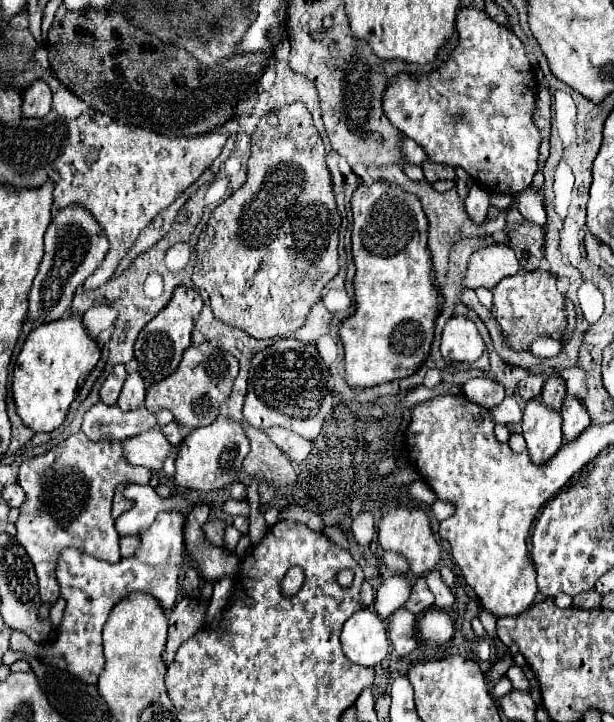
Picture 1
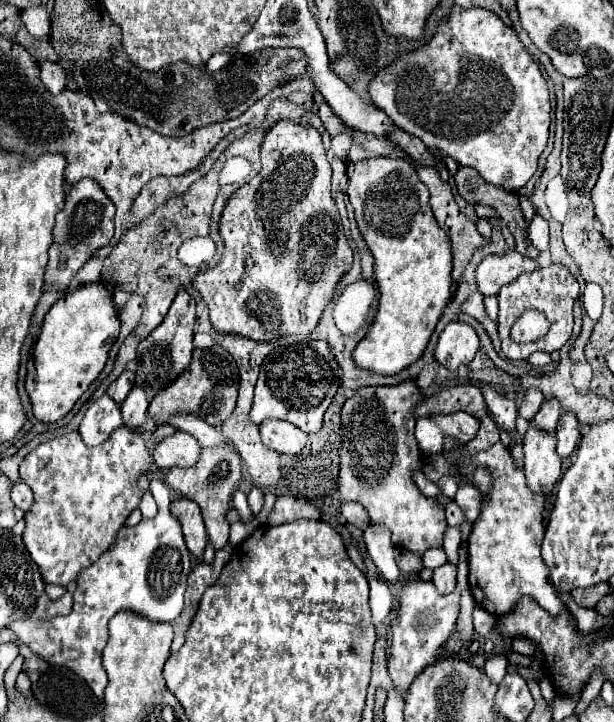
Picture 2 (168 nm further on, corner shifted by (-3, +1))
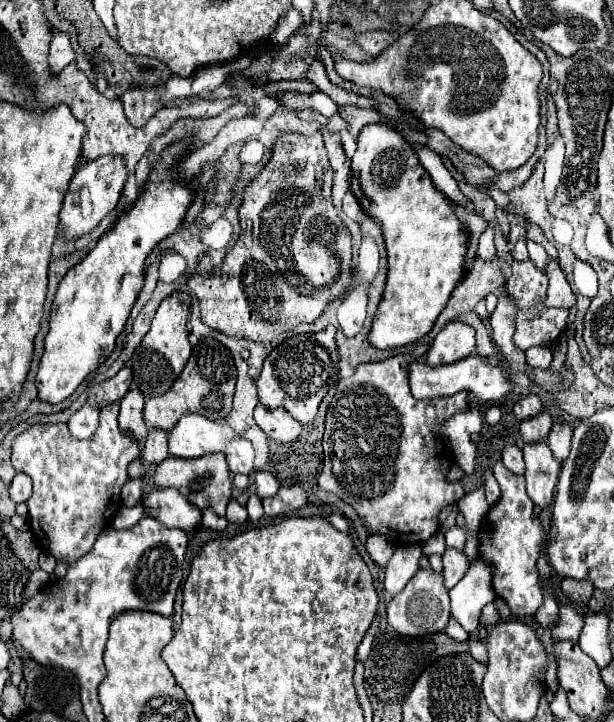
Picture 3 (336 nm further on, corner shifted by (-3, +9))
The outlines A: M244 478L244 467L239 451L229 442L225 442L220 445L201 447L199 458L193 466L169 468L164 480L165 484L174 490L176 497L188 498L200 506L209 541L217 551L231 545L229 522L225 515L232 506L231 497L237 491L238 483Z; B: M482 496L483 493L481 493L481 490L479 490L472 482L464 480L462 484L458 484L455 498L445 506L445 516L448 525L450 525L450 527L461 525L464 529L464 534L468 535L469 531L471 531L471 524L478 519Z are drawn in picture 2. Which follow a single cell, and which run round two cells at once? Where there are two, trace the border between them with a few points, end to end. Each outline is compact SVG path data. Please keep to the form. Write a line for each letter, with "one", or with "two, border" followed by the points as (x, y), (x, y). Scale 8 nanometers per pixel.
A: one
B: two, border (453, 501), (461, 509), (464, 520), (470, 525)

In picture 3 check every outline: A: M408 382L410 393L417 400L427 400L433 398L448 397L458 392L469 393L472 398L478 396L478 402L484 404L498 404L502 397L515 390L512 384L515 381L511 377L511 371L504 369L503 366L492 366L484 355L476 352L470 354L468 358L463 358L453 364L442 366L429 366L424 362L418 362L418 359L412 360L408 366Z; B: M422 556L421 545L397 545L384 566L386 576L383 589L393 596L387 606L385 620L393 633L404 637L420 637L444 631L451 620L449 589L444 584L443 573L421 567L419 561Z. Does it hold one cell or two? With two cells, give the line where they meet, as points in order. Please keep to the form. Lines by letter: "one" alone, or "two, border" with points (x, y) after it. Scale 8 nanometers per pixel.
A: one
B: two, border (420, 566), (403, 588), (393, 596)

